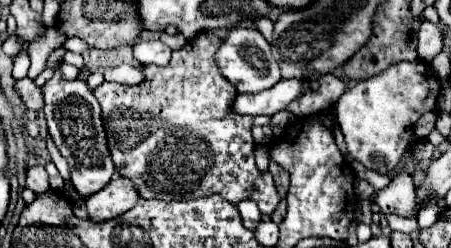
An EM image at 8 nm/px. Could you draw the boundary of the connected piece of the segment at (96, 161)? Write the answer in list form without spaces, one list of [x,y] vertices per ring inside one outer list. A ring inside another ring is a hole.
[[[56,48],[46,62],[46,66],[56,68],[56,72],[42,86],[44,114],[46,114],[46,122],[48,122],[48,132],[52,134],[62,156],[68,160],[72,186],[76,188],[76,192],[80,196],[88,198],[88,196],[96,194],[98,190],[102,190],[112,180],[114,164],[112,164],[112,158],[108,156],[106,132],[104,132],[98,100],[92,96],[92,92],[84,80],[64,80],[60,74],[58,64],[62,62],[64,52],[66,52],[64,48]]]

